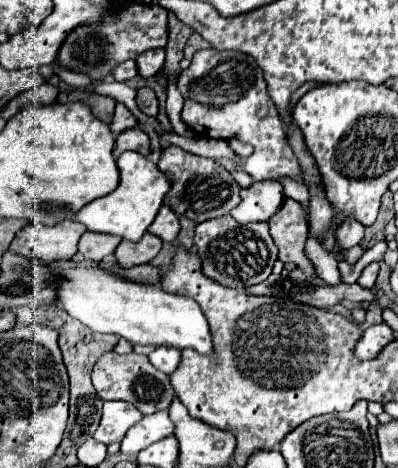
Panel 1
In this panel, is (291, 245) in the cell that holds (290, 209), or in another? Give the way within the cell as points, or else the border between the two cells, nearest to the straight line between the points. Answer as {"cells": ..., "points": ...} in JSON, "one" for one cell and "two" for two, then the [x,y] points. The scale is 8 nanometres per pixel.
{"cells":"one","points":[[280,235]]}

